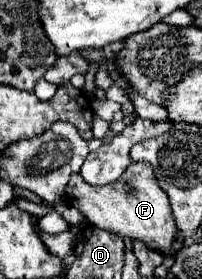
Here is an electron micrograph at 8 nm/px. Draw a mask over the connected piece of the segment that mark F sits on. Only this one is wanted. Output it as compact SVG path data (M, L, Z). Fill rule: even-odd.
M133 162L123 172L123 176L107 186L91 186L81 174L71 176L67 184L67 202L73 204L93 226L133 240L145 242L149 248L159 250L165 256L173 254L173 244L177 238L177 228L169 208L167 194L159 188L153 168L145 162Z

